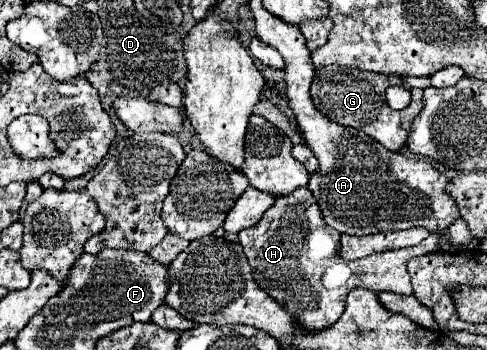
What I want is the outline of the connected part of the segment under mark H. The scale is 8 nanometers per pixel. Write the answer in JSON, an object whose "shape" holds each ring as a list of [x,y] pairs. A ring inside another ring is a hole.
{"shape":[[[297,188],[289,196],[279,196],[275,204],[263,214],[257,226],[239,232],[239,242],[253,268],[253,280],[275,302],[295,316],[295,322],[305,332],[319,332],[337,322],[345,310],[345,296],[349,290],[361,286],[373,292],[397,292],[413,294],[407,274],[407,260],[419,254],[439,250],[441,232],[431,232],[421,244],[385,250],[361,260],[345,260],[339,254],[341,234],[329,228],[315,202],[315,196],[307,188]]]}

